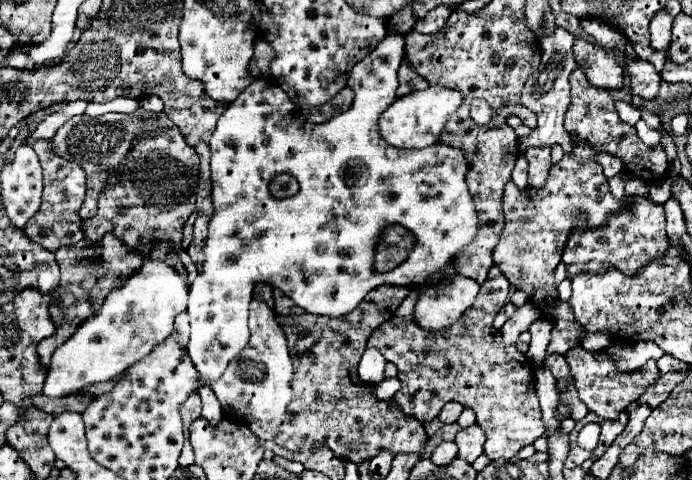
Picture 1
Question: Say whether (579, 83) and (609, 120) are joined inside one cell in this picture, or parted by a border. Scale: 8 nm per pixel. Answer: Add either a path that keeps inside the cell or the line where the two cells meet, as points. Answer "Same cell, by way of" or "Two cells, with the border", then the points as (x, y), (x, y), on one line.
Same cell, by way of (593, 104)

